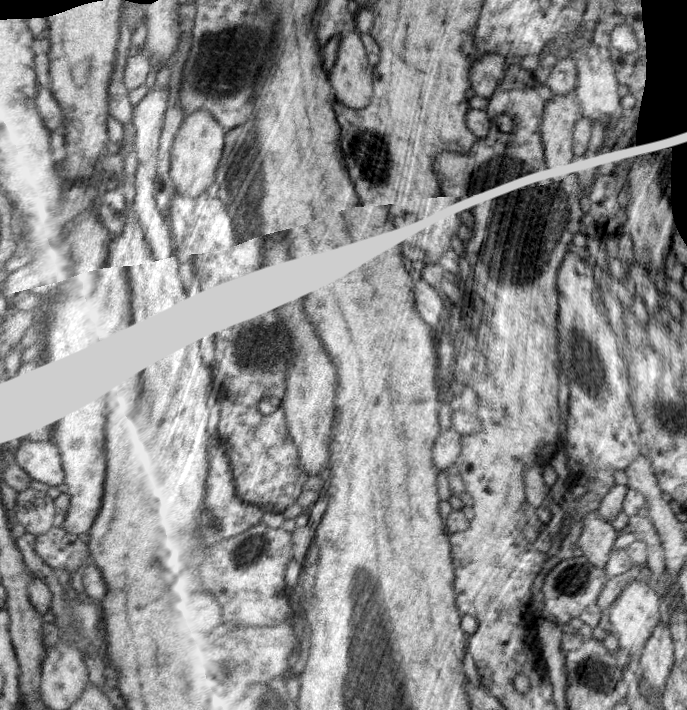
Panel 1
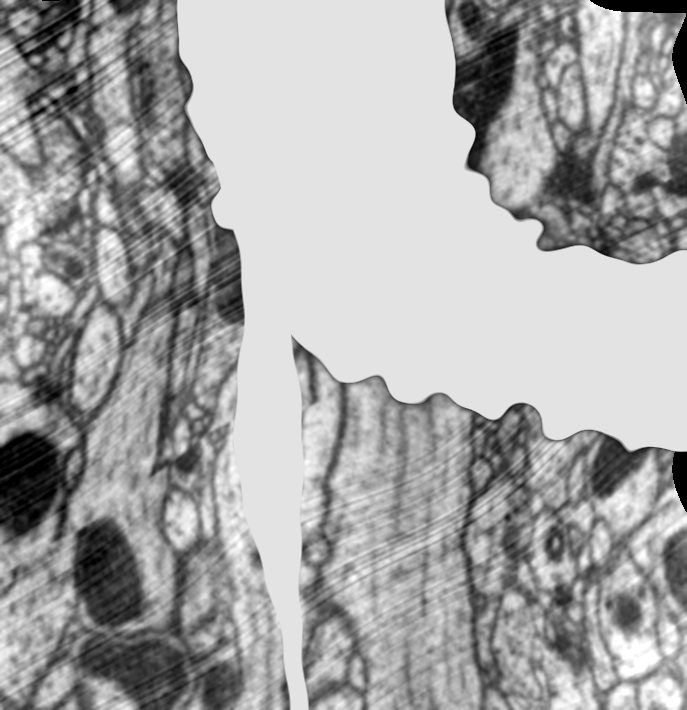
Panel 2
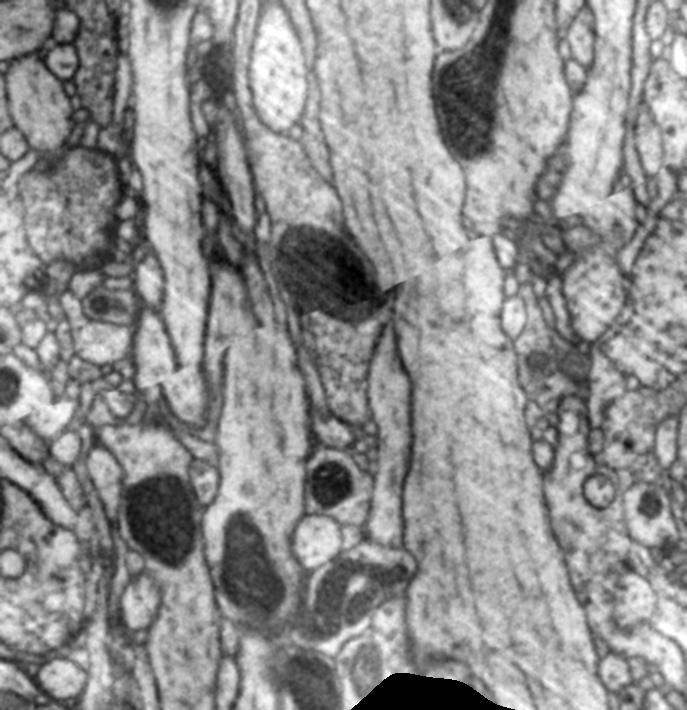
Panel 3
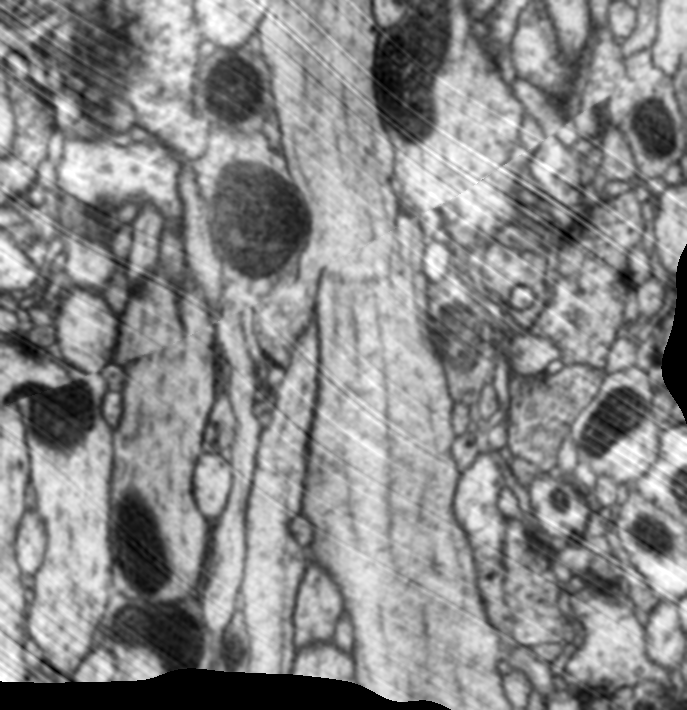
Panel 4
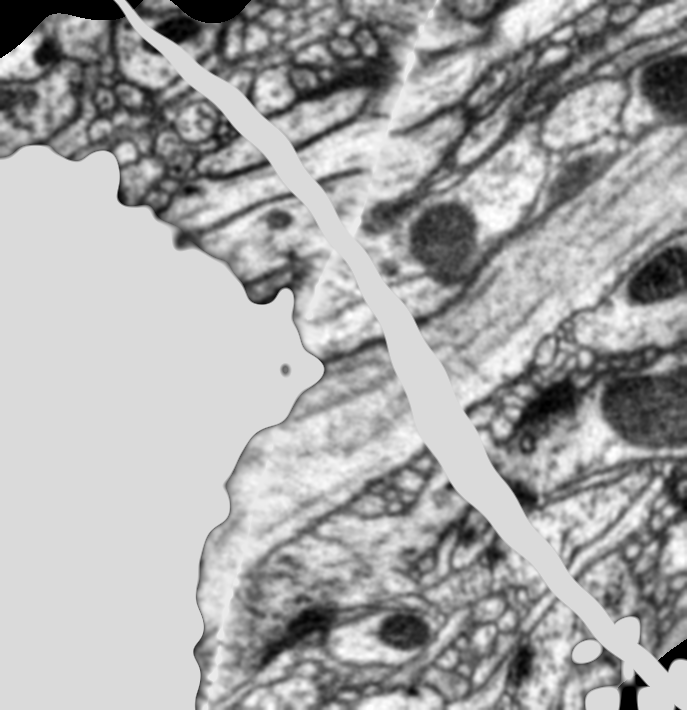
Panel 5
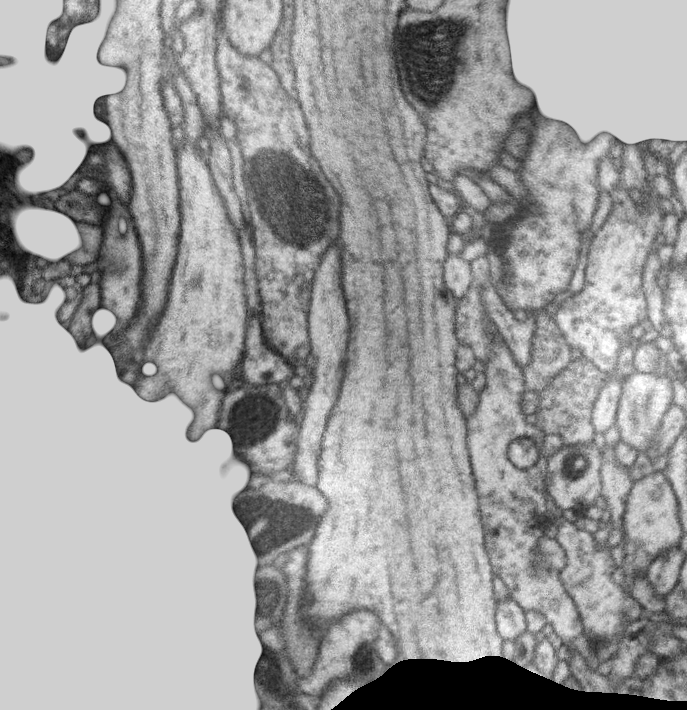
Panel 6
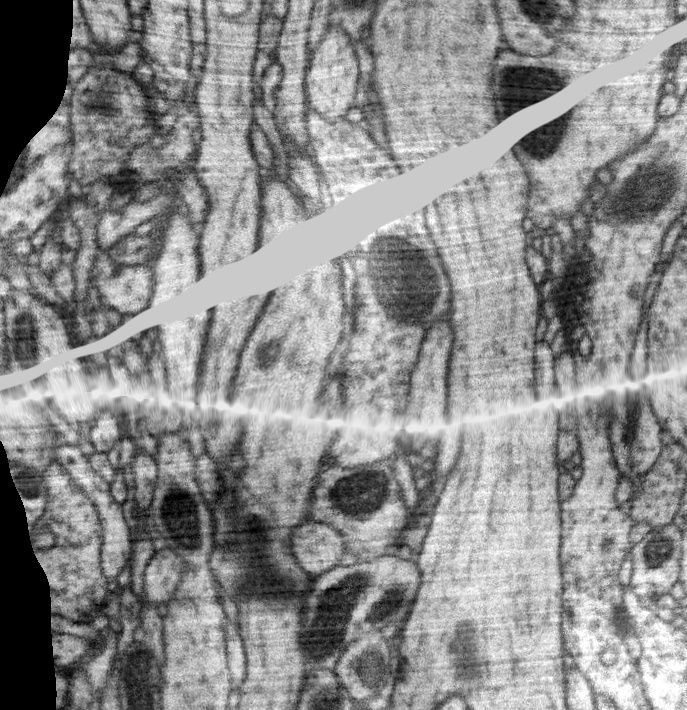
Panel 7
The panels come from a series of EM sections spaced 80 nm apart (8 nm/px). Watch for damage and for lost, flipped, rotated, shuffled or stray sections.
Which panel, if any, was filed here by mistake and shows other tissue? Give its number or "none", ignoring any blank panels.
none

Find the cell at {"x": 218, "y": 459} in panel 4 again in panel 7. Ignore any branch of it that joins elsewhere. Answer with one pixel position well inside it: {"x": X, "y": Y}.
{"x": 319, "y": 545}

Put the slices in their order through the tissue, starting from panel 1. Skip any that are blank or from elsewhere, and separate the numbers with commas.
1, 5, 7, 6, 3, 2, 4

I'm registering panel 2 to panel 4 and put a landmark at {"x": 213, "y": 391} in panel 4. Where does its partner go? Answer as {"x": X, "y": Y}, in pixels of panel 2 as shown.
{"x": 158, "y": 445}

